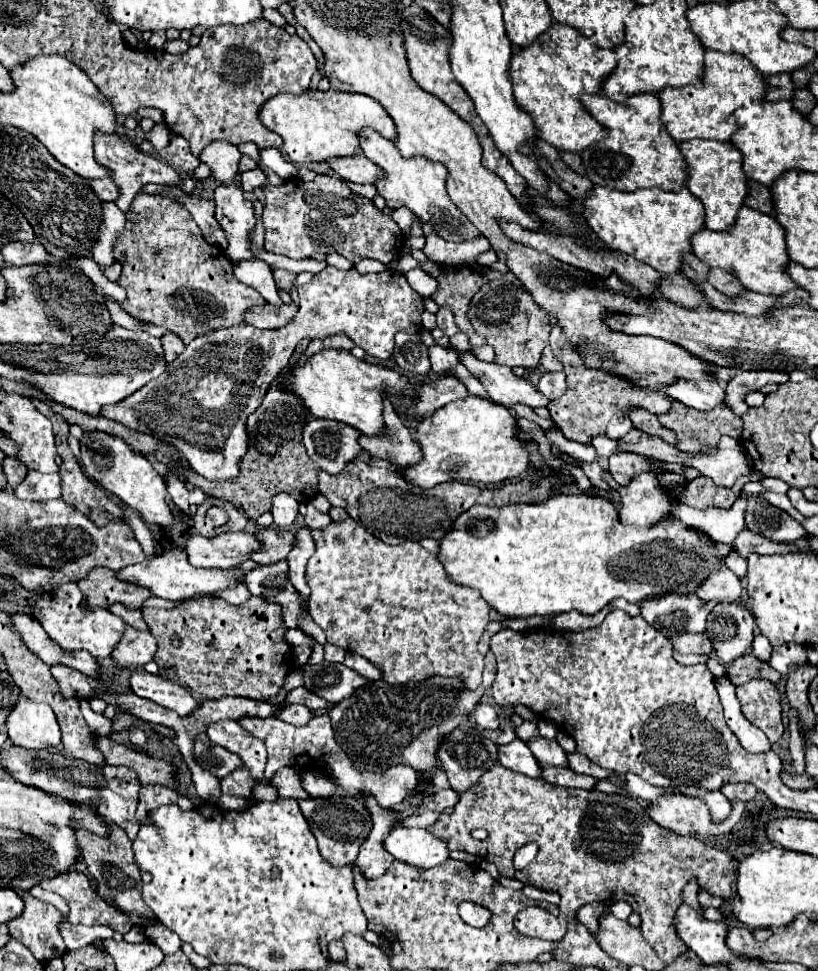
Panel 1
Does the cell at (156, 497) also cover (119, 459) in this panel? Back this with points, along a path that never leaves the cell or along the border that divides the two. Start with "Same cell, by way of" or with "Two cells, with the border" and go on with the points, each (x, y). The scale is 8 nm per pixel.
Same cell, by way of (146, 489)

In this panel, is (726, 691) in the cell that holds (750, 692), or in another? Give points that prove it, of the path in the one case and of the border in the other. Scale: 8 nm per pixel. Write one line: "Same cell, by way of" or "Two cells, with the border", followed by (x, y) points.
Two cells, with the border (737, 687), (735, 695), (738, 697), (745, 719), (756, 726), (756, 728), (759, 728), (771, 743)

